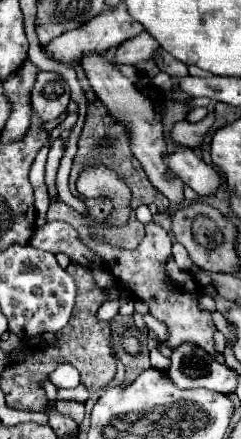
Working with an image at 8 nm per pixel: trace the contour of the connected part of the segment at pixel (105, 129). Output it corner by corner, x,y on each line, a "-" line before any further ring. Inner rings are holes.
96,102
96,104
88,104
86,122
84,122
84,128
82,128
82,136
80,136
80,142
78,142
78,152
76,152
76,158
74,158
74,164
72,164
72,172
70,172
70,192
78,192
76,190
76,180
78,180
82,170
86,170
90,166
100,166
100,164
114,170
120,176
120,180
126,182
126,186
132,192
132,204
130,204
132,210
140,204
150,204
150,202
154,202
160,212
168,210
168,206
170,206
168,198
152,186
152,182
144,174
144,168
140,166
140,162
130,152
126,130
120,124
116,124
116,120
108,114
108,110
102,106
102,102

